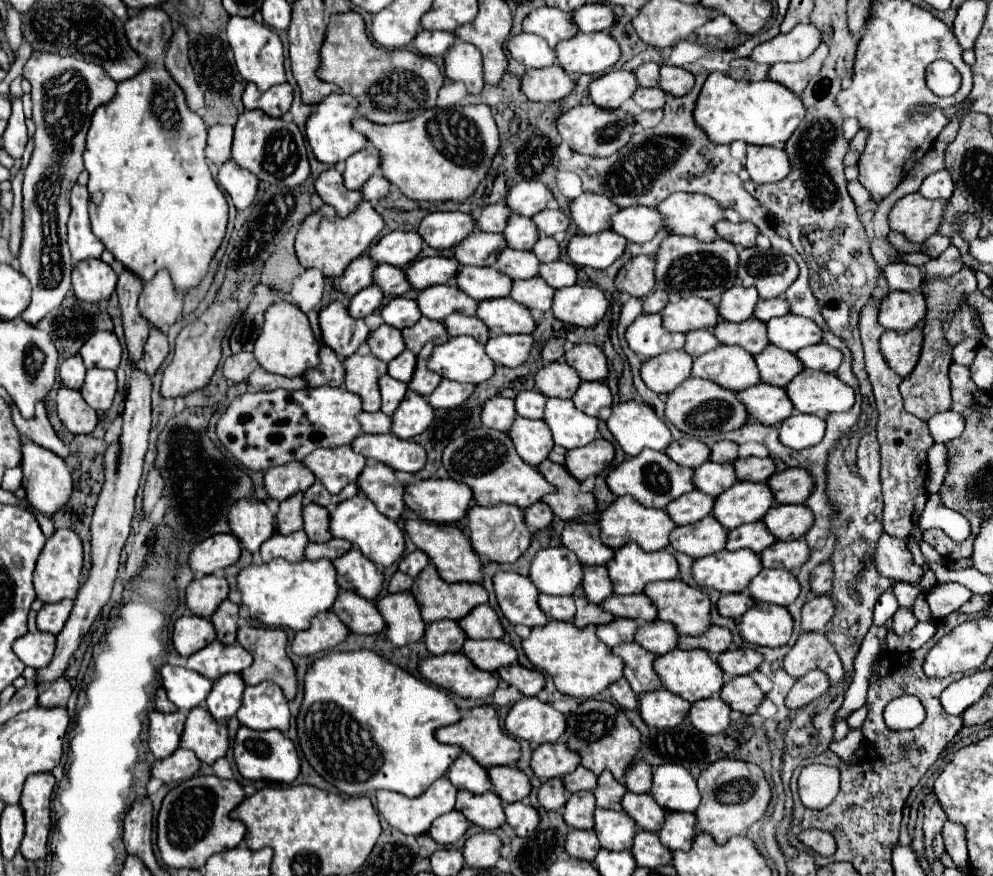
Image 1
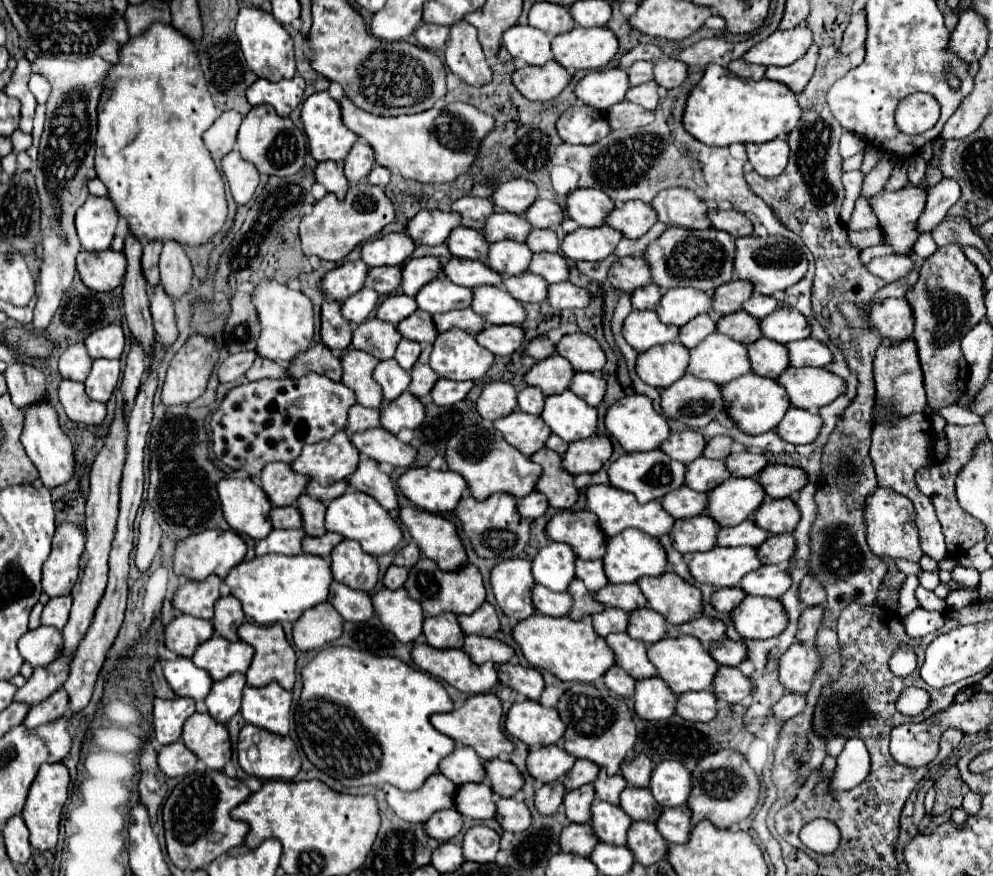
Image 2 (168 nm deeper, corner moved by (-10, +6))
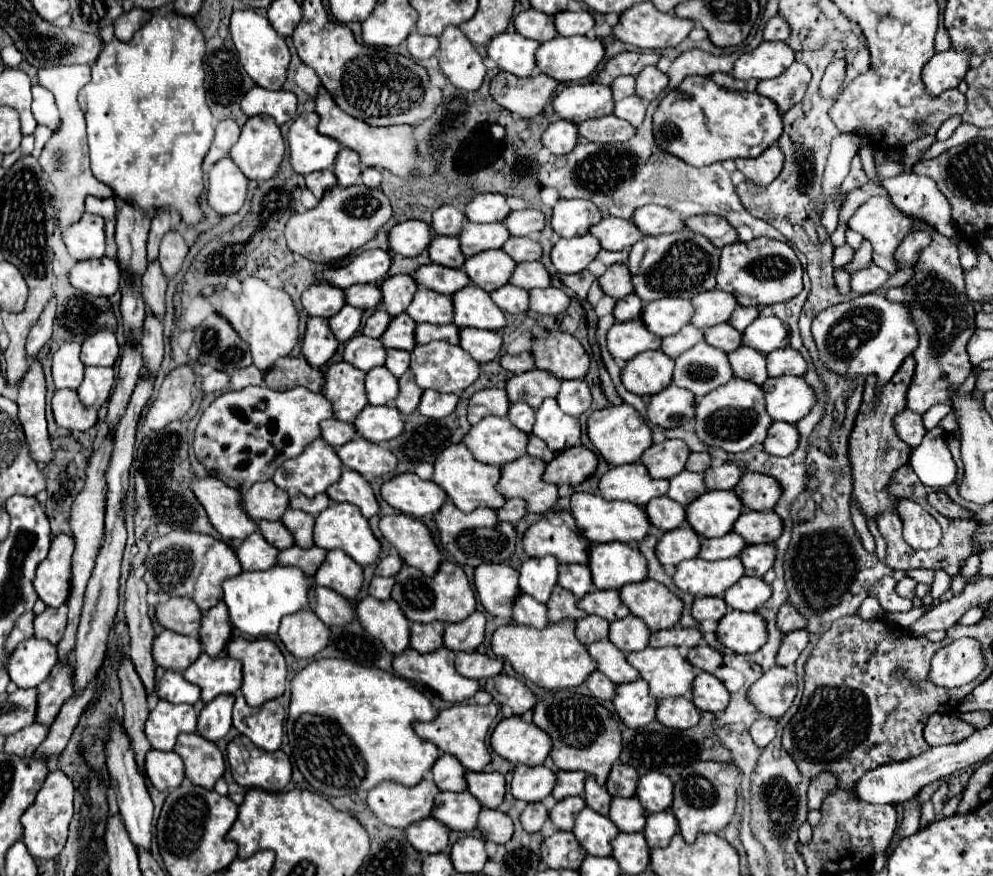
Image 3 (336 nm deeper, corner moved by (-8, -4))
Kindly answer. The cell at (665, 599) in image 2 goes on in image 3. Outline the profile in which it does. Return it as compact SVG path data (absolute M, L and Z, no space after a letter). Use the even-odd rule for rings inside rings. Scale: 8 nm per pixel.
M647 578L641 584L627 584L619 590L621 600L629 606L631 614L645 620L651 632L667 630L679 624L683 600L667 586Z

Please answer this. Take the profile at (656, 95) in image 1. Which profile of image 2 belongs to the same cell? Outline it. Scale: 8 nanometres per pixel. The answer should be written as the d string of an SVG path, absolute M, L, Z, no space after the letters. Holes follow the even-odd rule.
M647 82L647 84L641 84L641 86L629 88L625 100L639 104L645 110L655 110L655 106L659 104L659 86L655 82Z

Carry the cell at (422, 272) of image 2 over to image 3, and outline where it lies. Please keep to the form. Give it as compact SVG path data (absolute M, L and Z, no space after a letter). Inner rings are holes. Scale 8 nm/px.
M409 274L391 276L381 284L381 292L383 292L383 308L391 316L399 316L411 304L417 292L417 280Z

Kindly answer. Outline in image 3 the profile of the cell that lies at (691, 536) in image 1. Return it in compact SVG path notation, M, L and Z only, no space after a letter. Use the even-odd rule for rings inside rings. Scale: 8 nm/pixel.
M681 526L677 530L665 532L665 536L659 540L655 552L663 566L677 566L681 560L697 558L701 550L701 536L693 532L689 526Z

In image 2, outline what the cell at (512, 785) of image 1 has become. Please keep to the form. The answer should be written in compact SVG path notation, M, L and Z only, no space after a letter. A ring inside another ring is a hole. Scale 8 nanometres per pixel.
M493 758L491 762L483 762L485 768L485 776L489 778L491 790L501 796L501 798L511 798L513 794L517 794L523 786L523 778L519 774L519 770L505 760Z

